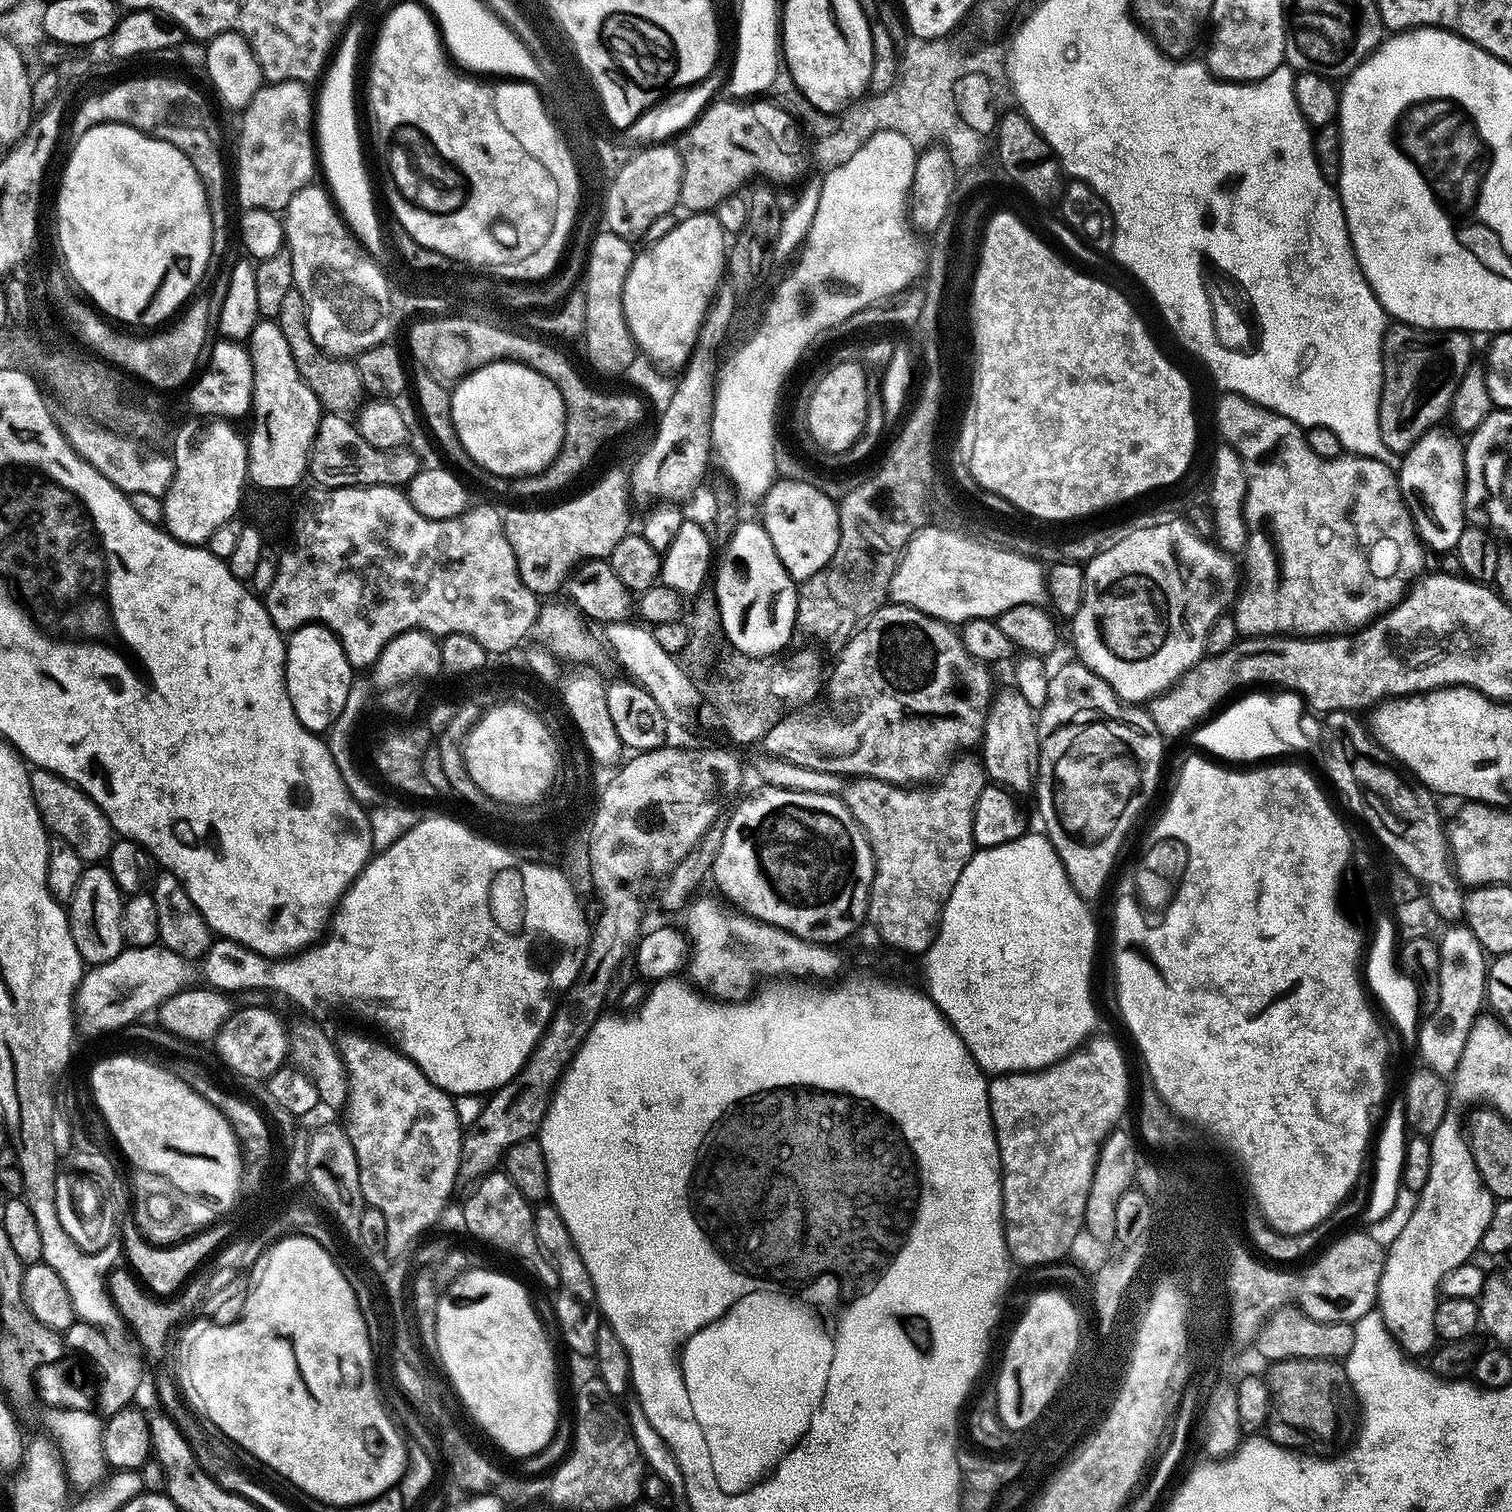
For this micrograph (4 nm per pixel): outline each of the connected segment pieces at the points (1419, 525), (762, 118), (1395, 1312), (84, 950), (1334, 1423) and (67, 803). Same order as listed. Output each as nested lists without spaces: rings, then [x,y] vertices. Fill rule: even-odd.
[[[1443,427],[1430,429],[1398,464],[1400,493],[1408,504],[1408,512],[1416,523],[1416,532],[1429,549],[1451,553],[1462,530],[1464,515],[1464,450],[1465,441],[1455,431],[1443,432]],[[1460,439],[1460,440],[1459,440]],[[1404,460],[1404,461],[1403,461]]]
[[[725,99],[721,104],[712,102],[708,105],[696,123],[678,140],[684,157],[684,182],[680,197],[696,214],[719,208],[723,200],[737,195],[741,191],[739,188],[750,183],[755,176],[761,176],[764,179],[761,181],[777,186],[792,184],[808,172],[810,144],[804,141],[790,113],[783,112],[776,104]]]
[[[1449,1110],[1442,1118],[1438,1130],[1431,1134],[1430,1143],[1430,1174],[1426,1178],[1426,1186],[1415,1197],[1415,1207],[1409,1212],[1409,1222],[1403,1227],[1402,1234],[1387,1245],[1378,1299],[1381,1320],[1400,1347],[1413,1358],[1420,1358],[1423,1352],[1431,1353],[1437,1347],[1434,1310],[1441,1284],[1452,1270],[1469,1263],[1474,1257],[1472,1255],[1478,1252],[1482,1234],[1486,1234],[1486,1226],[1490,1226],[1494,1207],[1492,1191],[1482,1182],[1472,1157],[1469,1137],[1462,1124],[1460,1128],[1460,1116],[1456,1110]]]
[[[85,867],[78,882],[78,890],[74,890],[72,899],[66,904],[70,934],[85,965],[105,964],[118,958],[118,954],[124,951],[126,945],[122,934],[122,910],[125,899],[125,893],[120,891],[107,867]]]
[[[1296,1356],[1275,1361],[1267,1369],[1266,1379],[1272,1399],[1266,1436],[1276,1444],[1300,1450],[1307,1440],[1320,1440],[1334,1435],[1339,1428],[1351,1426],[1354,1393],[1343,1363],[1335,1359]]]
[[[33,767],[28,773],[30,790],[34,794],[34,802],[40,811],[45,828],[52,836],[62,838],[78,850],[85,862],[104,862],[108,859],[108,851],[114,843],[112,823],[106,814],[76,784],[63,780],[45,768]]]

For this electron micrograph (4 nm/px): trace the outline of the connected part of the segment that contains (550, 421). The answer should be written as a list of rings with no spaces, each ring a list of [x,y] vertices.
[[[500,360],[469,371],[451,389],[454,430],[470,458],[496,476],[537,476],[556,460],[564,441],[562,394],[550,378],[524,364]]]

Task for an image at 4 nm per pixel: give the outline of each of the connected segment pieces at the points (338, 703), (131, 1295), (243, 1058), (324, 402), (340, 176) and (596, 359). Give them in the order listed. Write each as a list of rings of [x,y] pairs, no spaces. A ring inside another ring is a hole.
[[[307,624],[287,637],[286,647],[288,649],[284,667],[286,690],[290,694],[294,714],[298,714],[298,722],[302,722],[302,726],[306,726],[306,730],[317,734],[327,733],[338,716],[342,714],[354,679],[354,669],[352,663],[346,658],[344,647],[340,645],[340,637],[322,624]]]
[[[120,1266],[108,1273],[108,1293],[114,1302],[114,1306],[120,1311],[120,1319],[130,1331],[136,1335],[136,1340],[140,1343],[139,1351],[150,1356],[153,1361],[160,1362],[165,1356],[160,1352],[160,1348],[169,1351],[170,1340],[168,1335],[172,1332],[172,1327],[179,1322],[183,1316],[188,1316],[192,1311],[200,1308],[196,1296],[200,1296],[200,1288],[196,1288],[192,1282],[184,1285],[182,1291],[175,1298],[157,1298],[153,1293],[145,1290],[139,1279],[127,1267]]]
[[[244,1008],[233,1011],[220,1032],[216,1035],[214,1047],[220,1060],[232,1072],[248,1080],[267,1081],[279,1068],[285,1067],[289,1059],[289,1029],[268,1008]]]
[[[299,290],[286,294],[278,323],[290,346],[290,354],[294,354],[294,366],[298,366],[298,374],[302,374],[306,386],[317,395],[321,409],[325,413],[338,416],[348,416],[352,411],[355,413],[366,400],[362,378],[351,359],[328,355],[318,341],[311,337],[308,329],[308,306]]]
[[[348,44],[348,48],[338,48],[319,85],[318,107],[314,112],[314,136],[318,141],[318,164],[322,176],[324,172],[328,179],[326,184],[330,195],[340,215],[344,217],[345,224],[351,228],[352,235],[373,254],[381,249],[380,232],[377,231],[376,216],[373,215],[378,201],[372,197],[372,184],[368,181],[368,168],[364,165],[364,152],[360,149],[360,128],[356,125],[358,80],[348,80],[348,76],[358,76],[358,68],[352,65],[352,48],[362,46]]]
[[[601,230],[596,237],[595,235],[591,237],[586,261],[588,273],[584,276],[582,343],[584,342],[584,348],[588,351],[589,362],[608,376],[623,377],[638,355],[636,340],[630,334],[622,306],[622,294],[626,278],[632,269],[633,259],[633,245],[618,234]]]

